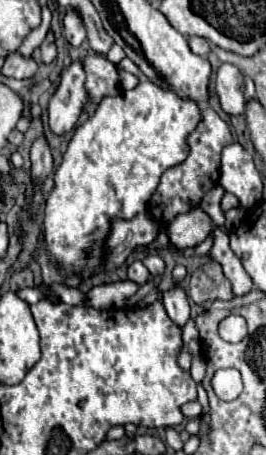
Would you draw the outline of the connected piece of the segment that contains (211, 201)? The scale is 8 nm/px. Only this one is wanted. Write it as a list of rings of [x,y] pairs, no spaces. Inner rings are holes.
[[[214,186],[212,190],[208,190],[200,202],[200,208],[212,218],[212,222],[216,226],[222,226],[224,224],[224,212],[220,208],[220,200],[224,196],[224,190],[220,186]]]

